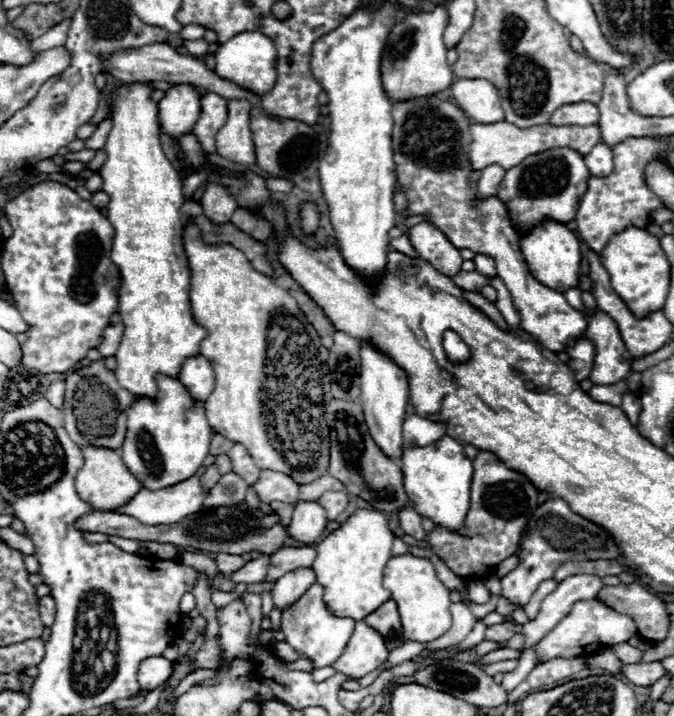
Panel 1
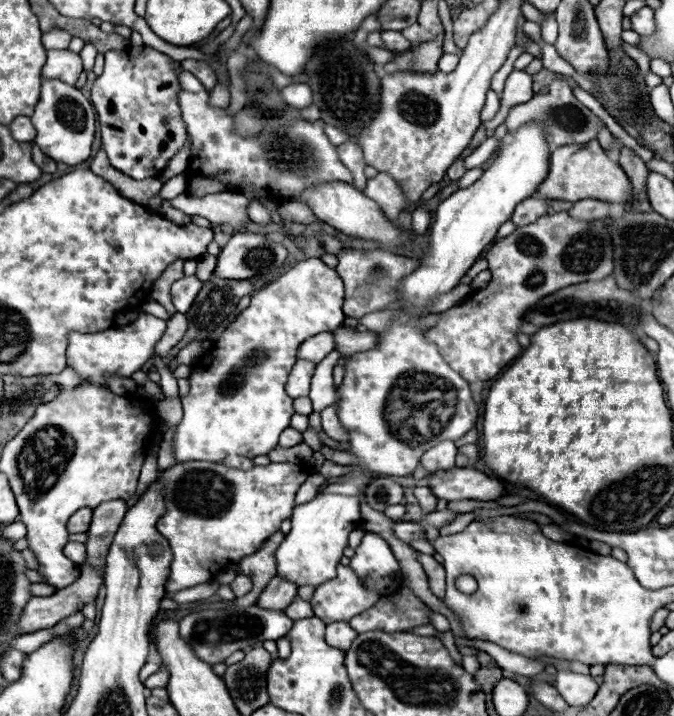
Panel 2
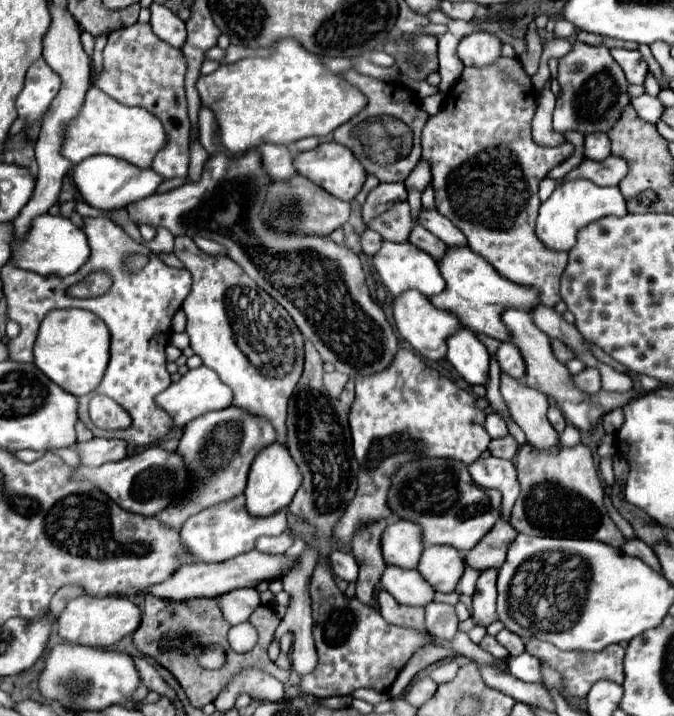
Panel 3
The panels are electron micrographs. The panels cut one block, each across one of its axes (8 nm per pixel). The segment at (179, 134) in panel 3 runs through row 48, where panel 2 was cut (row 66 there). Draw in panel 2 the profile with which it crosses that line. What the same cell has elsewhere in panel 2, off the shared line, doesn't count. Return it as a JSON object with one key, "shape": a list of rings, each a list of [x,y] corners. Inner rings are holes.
{"shape":[[[148,46],[110,50],[104,72],[92,84],[92,106],[98,114],[102,148],[110,166],[134,180],[158,178],[166,164],[182,150],[186,124],[178,102],[178,62]]]}

